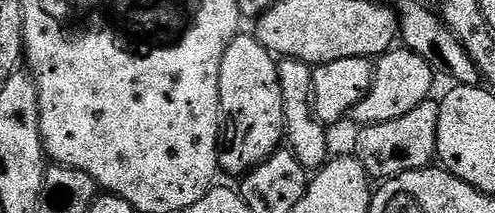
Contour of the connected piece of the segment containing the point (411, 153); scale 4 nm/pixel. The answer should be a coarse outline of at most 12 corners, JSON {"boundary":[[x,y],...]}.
{"boundary":[[440,103],[366,124],[355,155],[384,182],[430,167]]}

